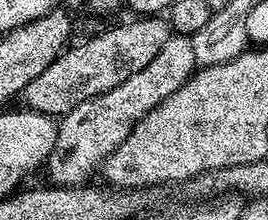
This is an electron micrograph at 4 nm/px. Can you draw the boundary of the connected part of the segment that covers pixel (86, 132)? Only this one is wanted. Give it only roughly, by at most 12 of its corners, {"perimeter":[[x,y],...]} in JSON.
{"perimeter":[[172,36],[124,84],[61,115],[44,167],[81,186],[194,73]]}

